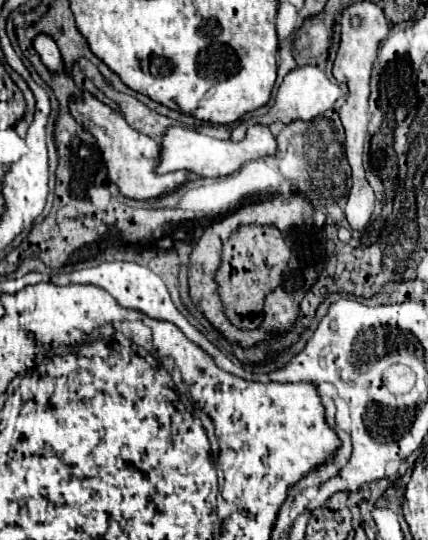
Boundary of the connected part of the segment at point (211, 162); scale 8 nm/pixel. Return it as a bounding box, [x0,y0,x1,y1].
[160,125,278,177]

